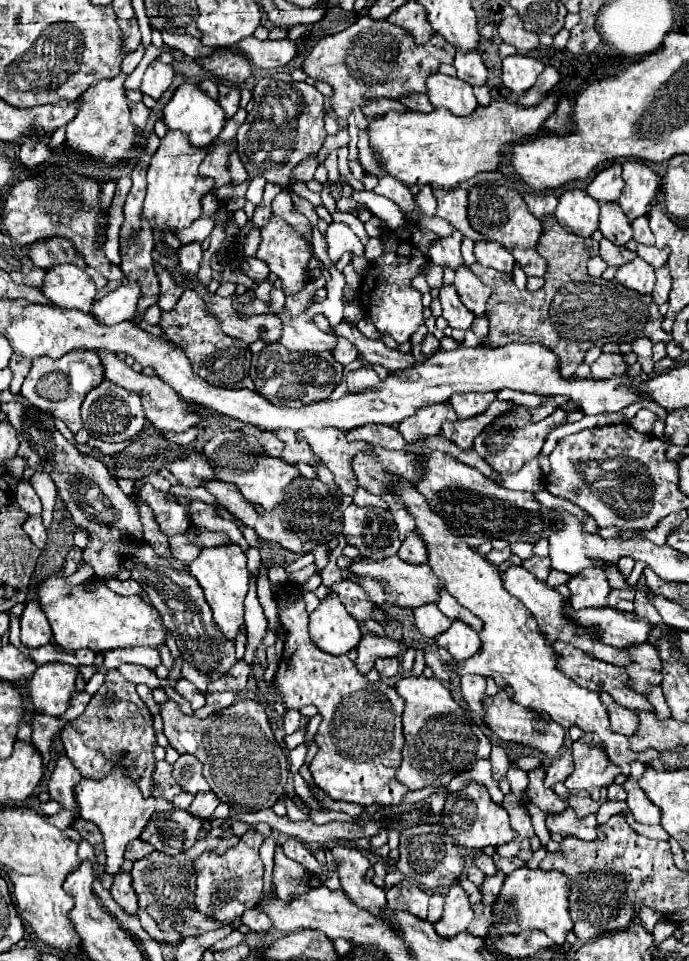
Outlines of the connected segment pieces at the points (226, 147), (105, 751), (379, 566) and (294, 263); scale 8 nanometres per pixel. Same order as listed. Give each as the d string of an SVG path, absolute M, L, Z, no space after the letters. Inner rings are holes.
M217 140L215 144L209 146L207 158L199 166L199 174L213 178L215 188L231 182L231 172L229 172L229 154L231 152L235 152L235 140L229 140L229 142Z
M119 670L107 672L105 684L99 688L97 694L93 694L87 710L63 726L61 738L63 738L67 756L71 758L75 768L81 770L83 776L103 778L111 772L111 766L115 762L121 762L123 766L127 766L129 776L139 784L143 796L145 798L151 796L151 790L155 788L153 748L157 746L155 730L153 730L153 716L149 714L145 702L139 698L135 684L127 682ZM111 690L115 692L115 704L107 706L103 704L103 698Z
M359 556L357 560L351 562L351 566L347 568L349 572L353 572L359 578L373 578L383 586L385 592L385 600L391 606L399 606L399 608L417 608L423 606L427 602L437 602L439 600L439 590L443 588L443 582L431 572L431 568L427 564L407 564L405 560L401 560L399 556L389 556L383 560L373 560L373 558L365 558Z
M273 216L263 228L261 228L261 244L259 244L259 250L255 254L259 260L263 260L269 270L283 282L283 292L285 296L291 296L291 294L297 294L305 288L307 280L305 280L305 274L307 274L307 262L311 260L313 256L313 248L311 244L303 238L303 234L299 234L293 226L289 226L281 216Z

